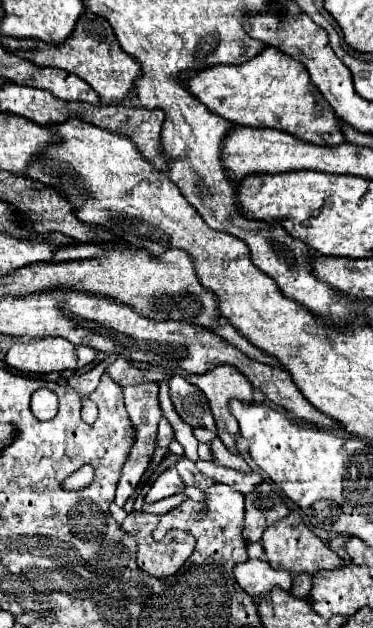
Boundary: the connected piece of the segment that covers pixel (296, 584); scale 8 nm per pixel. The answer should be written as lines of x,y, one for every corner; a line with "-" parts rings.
297,575
293,579
293,587
291,587
291,595
295,597
309,597
309,591
311,591
311,575

